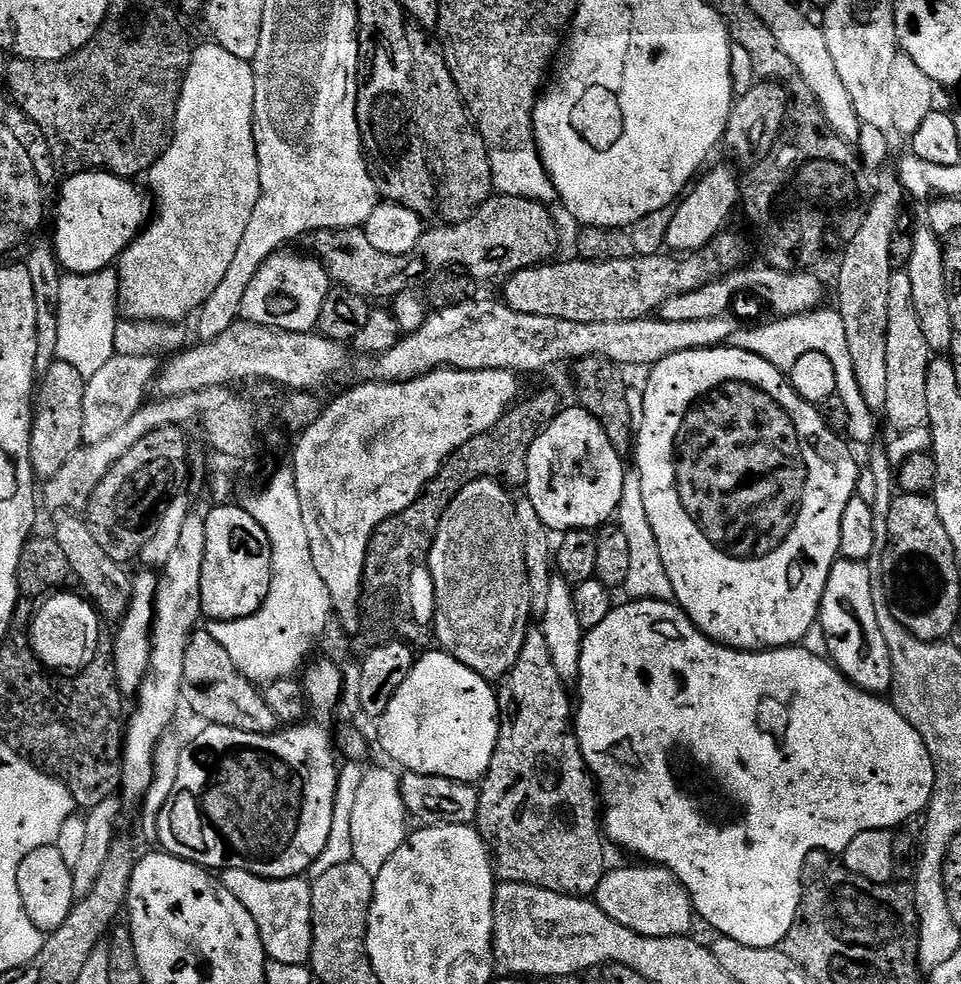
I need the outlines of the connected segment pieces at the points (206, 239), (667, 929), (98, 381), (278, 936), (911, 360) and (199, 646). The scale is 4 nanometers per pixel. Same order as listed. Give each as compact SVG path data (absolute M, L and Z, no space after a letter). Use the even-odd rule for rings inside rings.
M207 42L208 44L201 43L197 47L194 54L194 60L188 67L188 73L184 79L184 85L182 86L182 94L180 95L180 101L178 102L176 110L176 131L172 133L172 144L162 154L162 158L158 158L156 165L152 167L152 171L147 173L146 180L152 183L152 192L156 195L156 217L151 217L150 223L141 231L140 235L132 241L132 245L121 254L118 261L118 277L120 280L120 295L118 297L118 308L121 313L129 321L165 321L165 322L184 322L188 315L195 313L199 310L208 298L210 294L214 293L214 290L218 288L222 283L222 278L225 277L226 272L230 267L230 262L233 261L235 254L237 253L238 244L242 242L242 234L246 232L246 222L250 220L250 214L254 212L254 206L258 198L260 197L260 175L258 174L258 154L256 153L256 143L252 137L252 115L254 114L254 70L251 63L242 58L237 58L235 54L230 54L230 50L222 50L222 46L215 42Z
M640 866L644 868L616 868L605 871L595 890L596 905L618 926L634 930L650 938L687 936L693 930L694 909L688 891L681 886L676 873L663 866Z
M115 355L98 370L98 374L87 377L82 398L82 438L84 444L101 442L110 434L117 433L123 425L134 417L136 411L143 407L149 399L148 390L153 387L158 373L158 360L156 356L126 357Z
M223 869L219 880L226 890L246 906L254 926L258 926L260 941L268 960L308 964L312 955L312 886L307 879L261 880L246 870Z
M906 270L893 271L887 299L886 365L887 395L882 413L897 433L914 430L928 423L926 414L926 370L934 358L932 347L922 334L918 310L914 310L914 290Z
M206 630L193 632L186 646L180 694L186 708L188 704L189 710L201 716L205 725L217 724L263 736L277 731L277 718L266 706L261 689L240 673L230 654L226 654L226 650L222 650Z

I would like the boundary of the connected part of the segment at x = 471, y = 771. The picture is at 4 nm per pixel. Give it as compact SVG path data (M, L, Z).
M443 650L428 652L417 659L412 673L398 686L398 694L386 706L386 714L378 718L380 748L388 756L400 756L409 772L435 773L442 778L466 784L483 781L490 758L496 749L496 729L500 715L498 692L483 676L475 675L462 662L453 660Z

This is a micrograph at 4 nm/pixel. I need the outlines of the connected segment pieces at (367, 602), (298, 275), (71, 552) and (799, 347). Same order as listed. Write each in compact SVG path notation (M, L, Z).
M536 392L529 400L522 400L509 408L497 424L490 426L490 430L486 430L482 434L470 438L470 442L458 446L458 450L454 450L454 454L445 462L440 475L433 478L424 495L419 496L406 510L386 518L386 522L382 522L373 530L372 537L368 539L368 553L364 563L362 612L365 617L368 615L372 619L374 627L381 628L385 632L383 634L385 637L403 640L409 645L417 646L416 644L422 643L427 636L429 639L433 635L436 599L434 598L434 582L430 578L430 570L428 569L428 552L432 548L432 538L436 534L438 514L444 511L444 507L472 480L487 478L499 480L503 485L507 480L523 480L524 483L528 483L528 451L530 446L539 438L546 425L561 412L562 403L560 404L560 396L556 392Z
M292 250L273 253L254 275L242 298L240 316L260 326L286 332L311 332L320 323L322 302L330 287L328 272L315 255L299 256Z
M64 514L57 520L60 521L56 524L54 538L58 546L62 546L66 562L70 562L75 583L77 585L80 583L84 587L83 595L105 621L119 621L124 615L124 610L128 606L128 596L132 592L129 573L124 573L125 565L114 562L114 558L110 558L110 554L106 554L106 550L98 546L98 538L88 529L87 519L76 514Z
M824 306L814 312L803 312L797 316L781 316L773 321L773 324L760 324L757 328L737 327L730 341L731 347L746 350L750 354L758 354L758 358L770 362L770 366L785 374L791 371L794 362L797 362L802 354L818 351L819 354L826 355L834 366L838 399L840 398L844 403L844 412L848 415L847 435L853 445L870 443L876 436L878 416L870 410L869 406L866 406L866 401L858 388L858 381L850 362L849 347L846 346L845 327L839 312Z

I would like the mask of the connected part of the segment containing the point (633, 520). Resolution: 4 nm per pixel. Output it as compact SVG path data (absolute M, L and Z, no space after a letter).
M625 475L620 507L616 510L615 519L622 534L626 534L626 543L630 546L630 570L626 570L626 582L622 585L622 592L628 595L625 597L629 601L675 601L670 574L666 574L666 566L662 566L662 550L658 550L658 538L654 538L654 530L650 530L650 518L646 518L646 504L642 502L642 482L639 475Z

